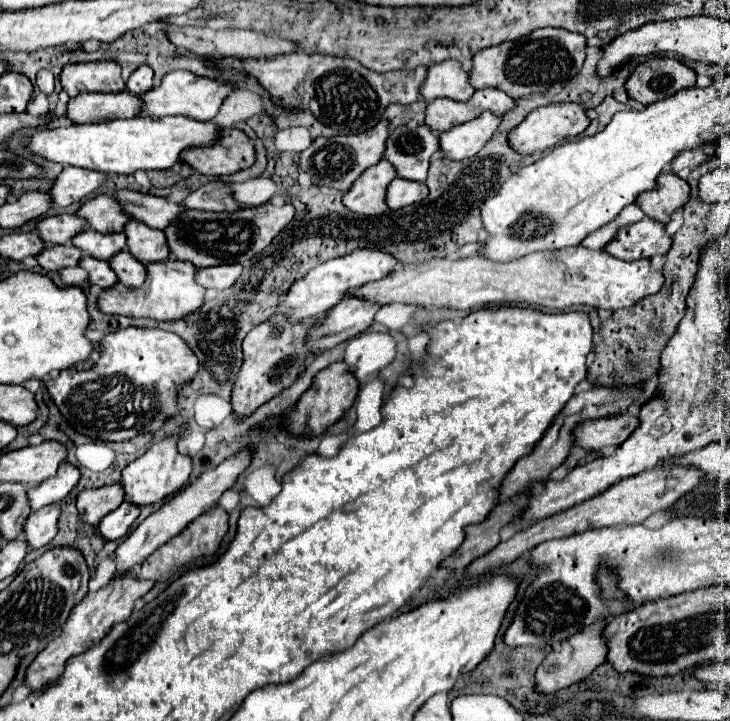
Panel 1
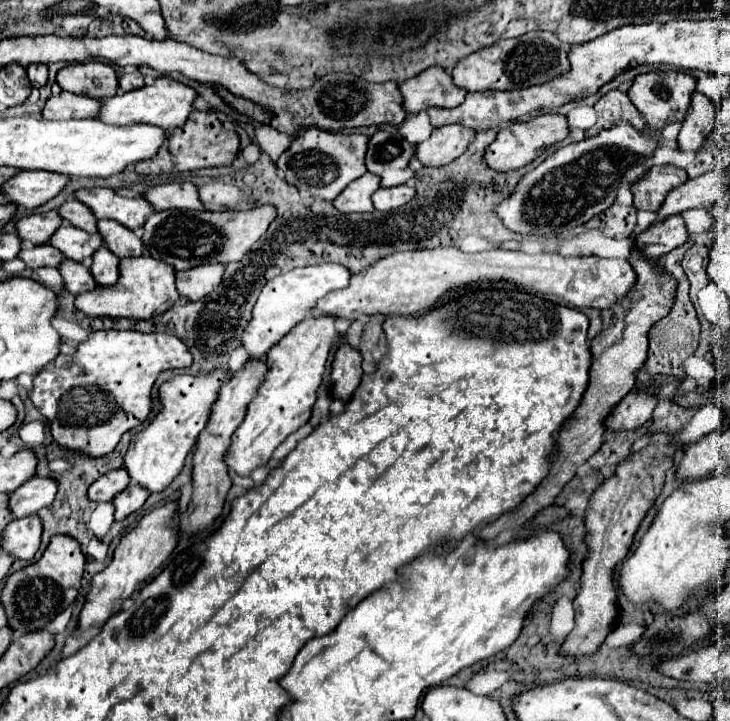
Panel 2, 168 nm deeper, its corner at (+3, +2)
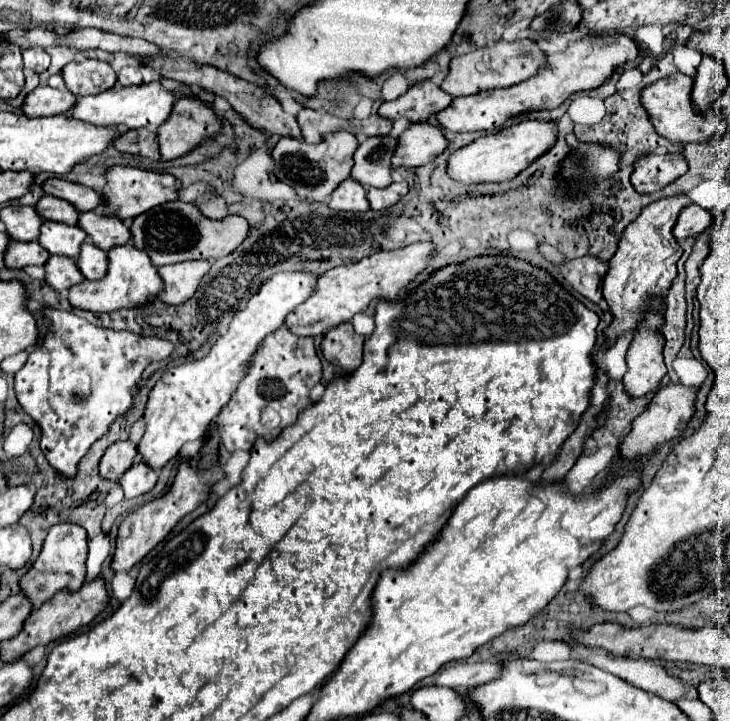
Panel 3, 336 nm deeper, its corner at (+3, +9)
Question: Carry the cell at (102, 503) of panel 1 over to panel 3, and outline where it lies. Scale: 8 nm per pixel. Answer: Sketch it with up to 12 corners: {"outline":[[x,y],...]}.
{"outline":[[130,439],[116,441],[100,459],[100,475],[118,481],[136,461]]}

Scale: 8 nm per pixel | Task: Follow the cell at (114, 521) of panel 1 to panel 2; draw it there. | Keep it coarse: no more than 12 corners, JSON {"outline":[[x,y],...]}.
{"outline":[[130,484],[114,498],[114,520],[124,520],[148,498],[148,490]]}

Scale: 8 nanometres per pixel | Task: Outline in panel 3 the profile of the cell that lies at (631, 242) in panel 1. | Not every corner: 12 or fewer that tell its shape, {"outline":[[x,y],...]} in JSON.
{"outline":[[700,205],[680,211],[674,237],[694,237],[712,225],[712,213]]}

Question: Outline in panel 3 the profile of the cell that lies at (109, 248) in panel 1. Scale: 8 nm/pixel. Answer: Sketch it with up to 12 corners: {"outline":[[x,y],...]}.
{"outline":[[44,221],[38,243],[50,255],[76,259],[80,227]]}

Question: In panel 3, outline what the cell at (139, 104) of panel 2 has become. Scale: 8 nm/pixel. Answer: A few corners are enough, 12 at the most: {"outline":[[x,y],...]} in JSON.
{"outline":[[160,81],[76,97],[66,117],[158,127],[176,97]]}

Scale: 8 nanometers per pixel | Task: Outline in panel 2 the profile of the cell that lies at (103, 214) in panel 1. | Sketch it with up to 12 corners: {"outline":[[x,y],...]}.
{"outline":[[68,200],[58,214],[72,226],[98,232],[94,212],[84,204]]}

